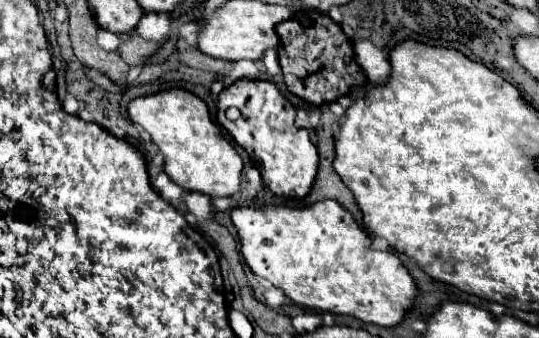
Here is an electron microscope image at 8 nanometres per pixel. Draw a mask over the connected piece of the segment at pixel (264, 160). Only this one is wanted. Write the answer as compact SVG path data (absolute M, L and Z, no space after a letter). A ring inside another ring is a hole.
M242 78L232 86L226 86L218 96L218 122L250 154L254 166L260 170L260 176L270 186L270 190L280 196L304 198L310 192L316 176L318 154L308 130L294 126L294 116L294 106L282 96L276 84L268 80ZM232 106L240 110L238 120L226 118L226 110Z

